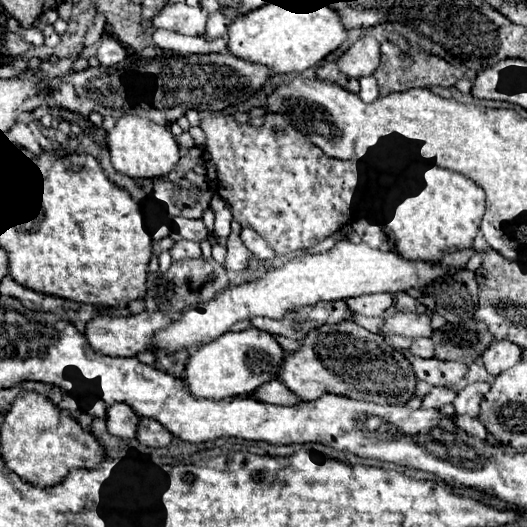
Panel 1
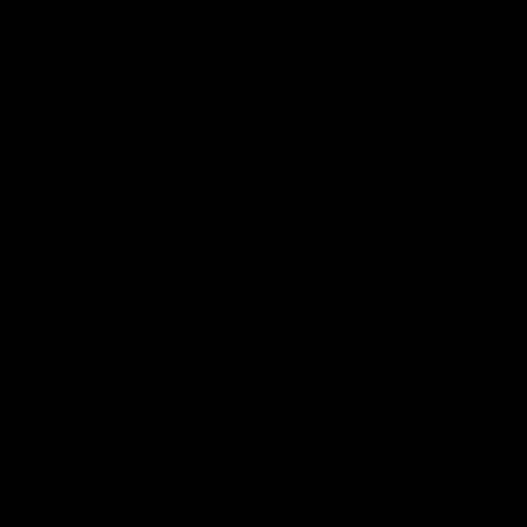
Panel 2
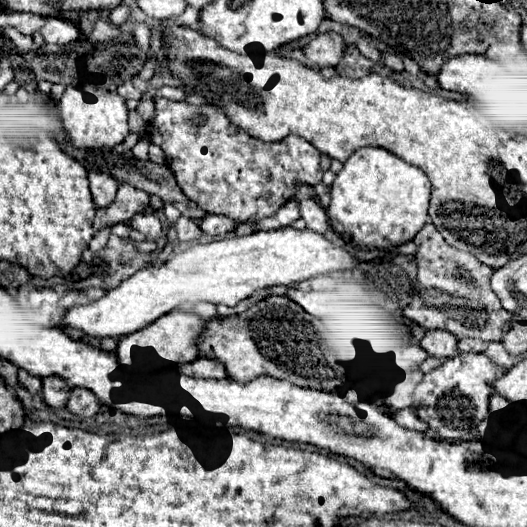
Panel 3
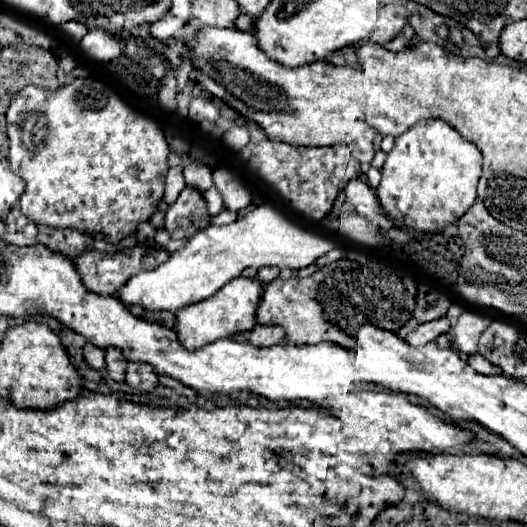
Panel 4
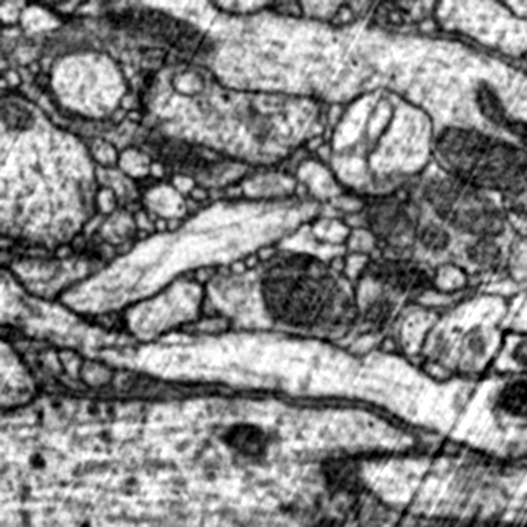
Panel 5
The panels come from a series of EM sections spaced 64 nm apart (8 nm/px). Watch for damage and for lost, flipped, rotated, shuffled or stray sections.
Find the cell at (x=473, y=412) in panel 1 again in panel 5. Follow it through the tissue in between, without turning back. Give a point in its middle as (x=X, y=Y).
(x=419, y=323)

